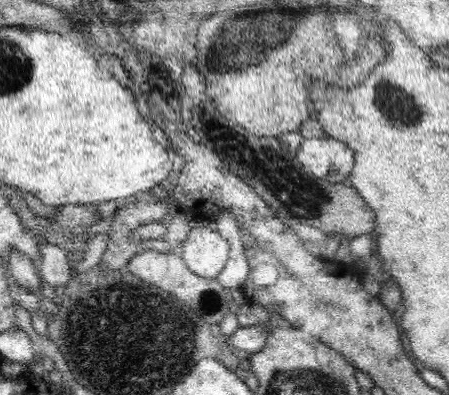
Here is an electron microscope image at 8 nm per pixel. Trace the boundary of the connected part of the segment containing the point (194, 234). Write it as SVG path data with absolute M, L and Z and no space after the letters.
M202 226L191 228L177 251L195 275L217 280L229 257L229 243L220 233Z

